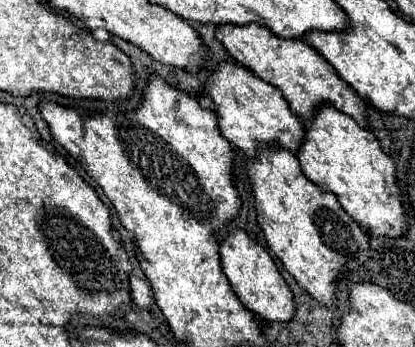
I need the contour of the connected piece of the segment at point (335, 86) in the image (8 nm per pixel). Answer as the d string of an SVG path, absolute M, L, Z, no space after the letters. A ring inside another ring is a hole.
M219 24L215 38L227 48L227 52L239 64L253 70L261 80L279 88L283 98L289 102L291 110L297 116L311 118L315 106L319 106L321 102L331 102L337 110L347 112L361 126L367 126L363 100L339 78L335 68L327 60L323 60L323 56L315 48L305 44L303 40L279 38L269 28L265 28L261 24L245 24L245 26Z

